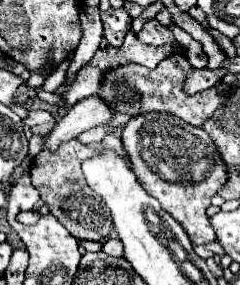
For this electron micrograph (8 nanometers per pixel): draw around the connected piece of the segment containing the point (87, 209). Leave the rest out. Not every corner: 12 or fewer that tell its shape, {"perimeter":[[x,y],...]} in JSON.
{"perimeter":[[77,139],[41,151],[31,181],[79,241],[103,241],[113,219],[81,163]]}

